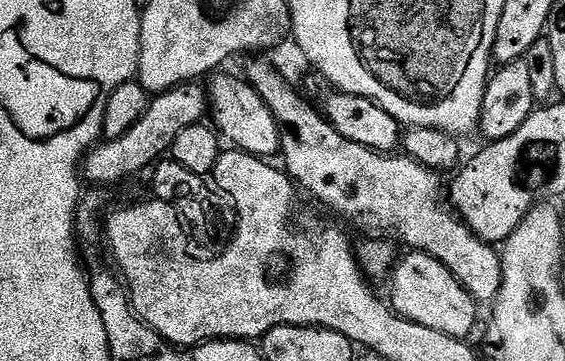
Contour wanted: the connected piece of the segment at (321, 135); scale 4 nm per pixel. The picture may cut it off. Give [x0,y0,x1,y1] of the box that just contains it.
[245,57,503,304]

